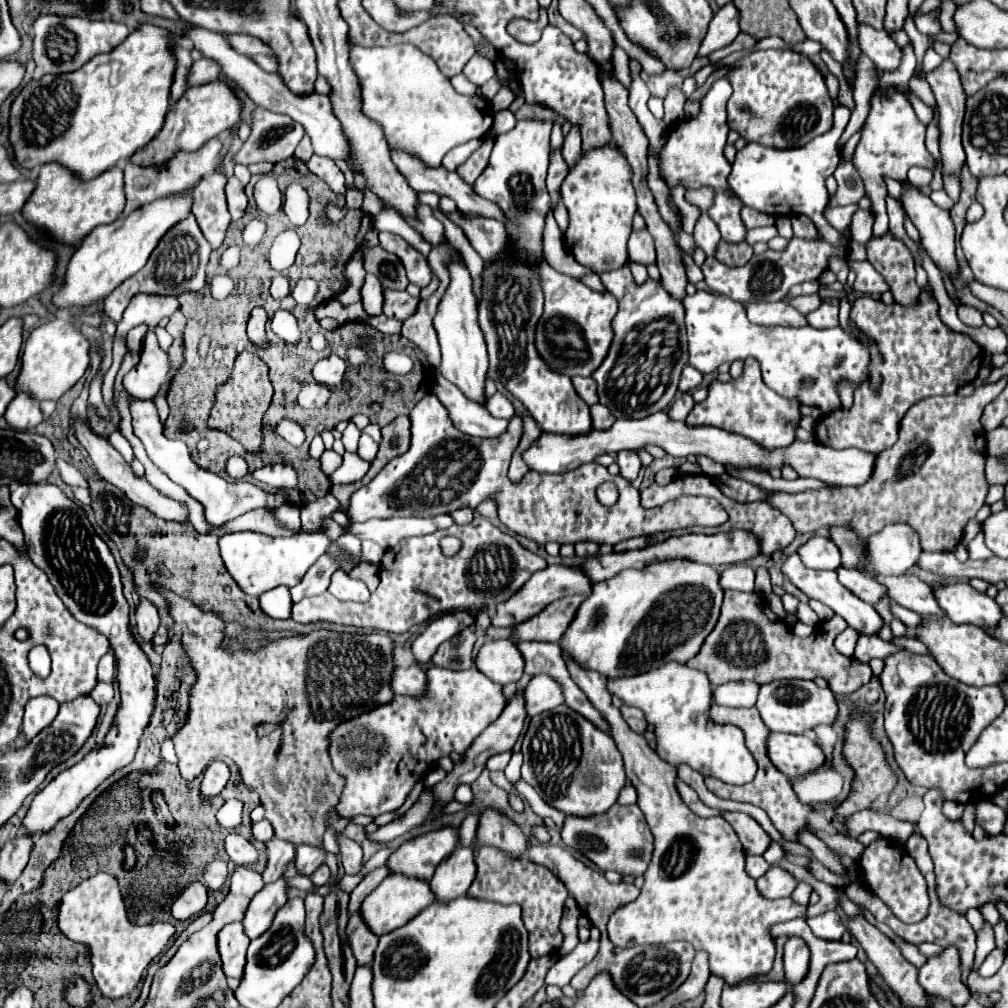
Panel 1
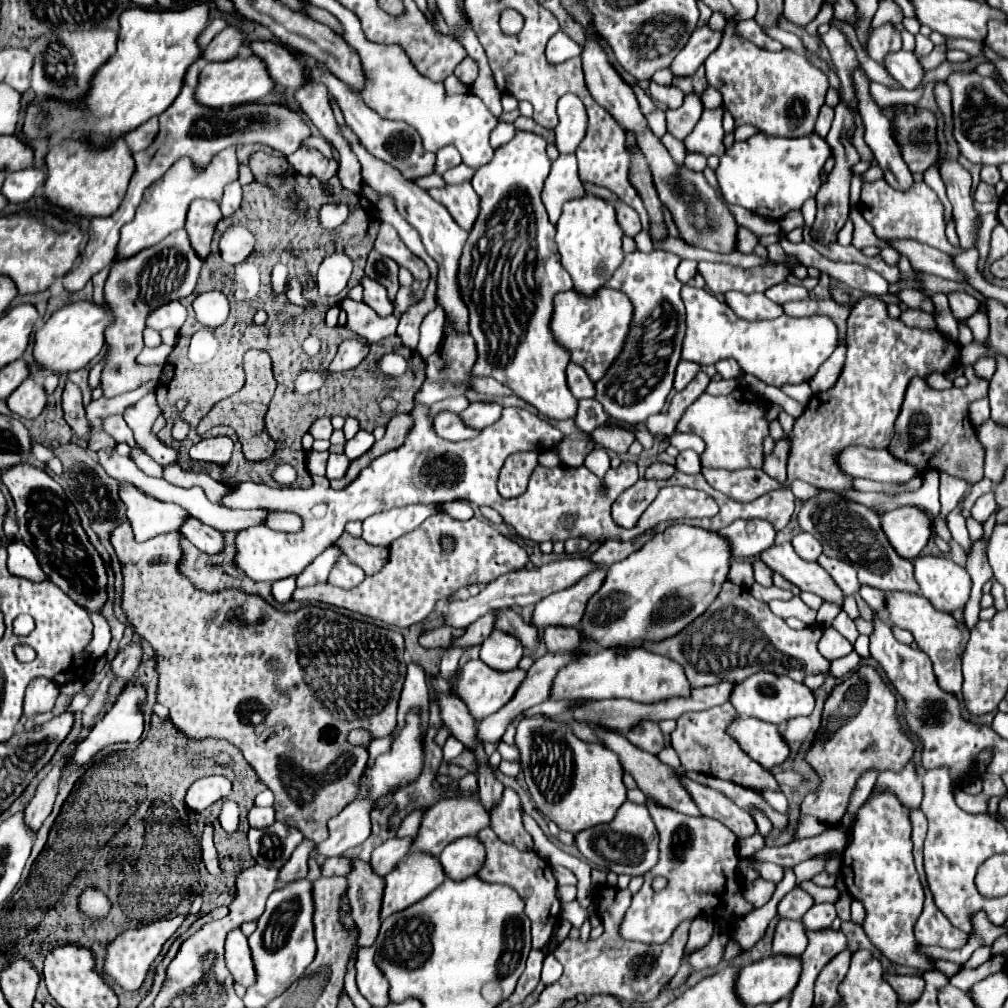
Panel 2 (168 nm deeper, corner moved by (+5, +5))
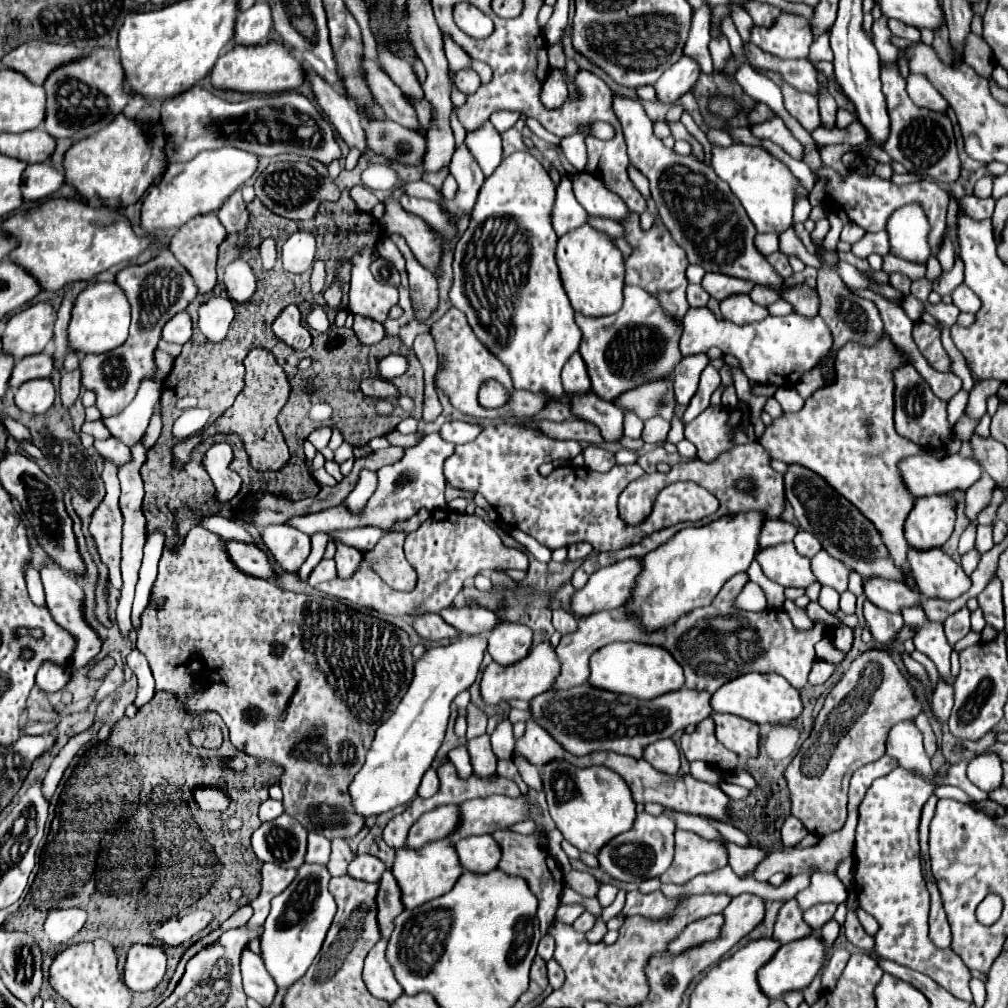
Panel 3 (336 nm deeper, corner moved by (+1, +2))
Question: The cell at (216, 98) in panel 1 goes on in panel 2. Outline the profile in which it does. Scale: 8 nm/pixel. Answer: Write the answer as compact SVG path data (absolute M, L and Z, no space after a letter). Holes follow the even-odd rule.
M258 56L248 58L232 58L226 62L208 62L200 72L200 82L196 88L196 100L208 108L224 108L236 106L242 102L256 102L274 90L274 80L270 78L266 64Z

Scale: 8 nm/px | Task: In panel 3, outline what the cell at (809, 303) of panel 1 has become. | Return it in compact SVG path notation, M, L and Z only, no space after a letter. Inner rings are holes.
M756 285L756 289L750 291L750 299L752 299L754 303L758 303L758 305L772 305L774 301L782 299L782 295L780 295L778 289L768 289L768 287Z

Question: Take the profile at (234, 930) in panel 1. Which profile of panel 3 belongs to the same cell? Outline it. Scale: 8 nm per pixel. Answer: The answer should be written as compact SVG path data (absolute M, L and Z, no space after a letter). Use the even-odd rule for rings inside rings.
M244 949L240 959L240 969L242 969L242 983L246 995L256 999L260 1005L268 1007L276 995L276 985L274 979L268 975L262 957L252 953L250 949Z

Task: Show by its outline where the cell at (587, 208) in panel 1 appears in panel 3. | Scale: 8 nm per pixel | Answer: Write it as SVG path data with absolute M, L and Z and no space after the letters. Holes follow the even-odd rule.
M584 223L558 239L556 253L556 265L560 269L566 295L576 311L586 317L602 317L612 315L622 307L624 257L608 233Z

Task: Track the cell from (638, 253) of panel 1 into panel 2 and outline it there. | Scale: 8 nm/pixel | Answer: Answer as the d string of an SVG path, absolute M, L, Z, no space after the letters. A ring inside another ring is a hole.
M606 200L606 202L610 202L610 206L614 206L618 224L620 224L620 228L624 230L624 234L630 236L630 238L634 238L634 236L642 230L642 224L640 224L640 218L638 218L636 210L630 208L630 206L626 206L626 204L620 202L620 200Z

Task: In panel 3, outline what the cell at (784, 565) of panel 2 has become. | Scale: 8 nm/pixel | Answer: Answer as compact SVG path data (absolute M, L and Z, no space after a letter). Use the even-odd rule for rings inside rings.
M794 543L774 545L770 549L758 551L756 561L760 563L764 575L782 587L810 587L816 583L816 577L810 569L810 559L802 557Z

